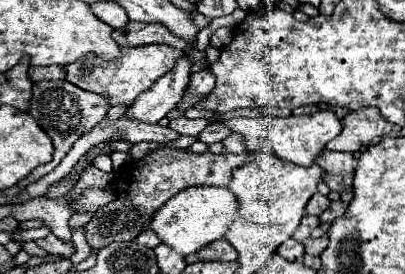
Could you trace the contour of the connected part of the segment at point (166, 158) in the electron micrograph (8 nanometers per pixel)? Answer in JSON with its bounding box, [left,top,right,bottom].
[84,146,250,250]

